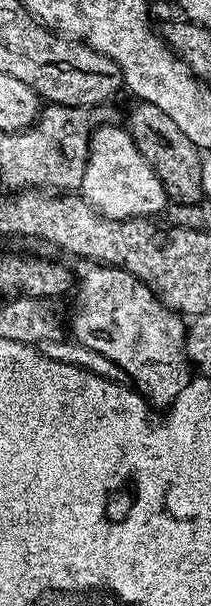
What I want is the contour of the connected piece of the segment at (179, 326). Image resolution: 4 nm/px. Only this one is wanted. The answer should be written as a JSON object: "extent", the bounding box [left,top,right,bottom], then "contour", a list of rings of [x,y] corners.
{"extent":[68,261,192,408],"contour":[[[89,261],[75,264],[72,267],[76,280],[74,316],[68,319],[69,330],[74,330],[73,342],[108,357],[127,380],[131,379],[133,390],[151,408],[169,407],[192,378],[192,363],[186,355],[187,320],[164,306],[153,289],[123,267],[107,267]]]}

